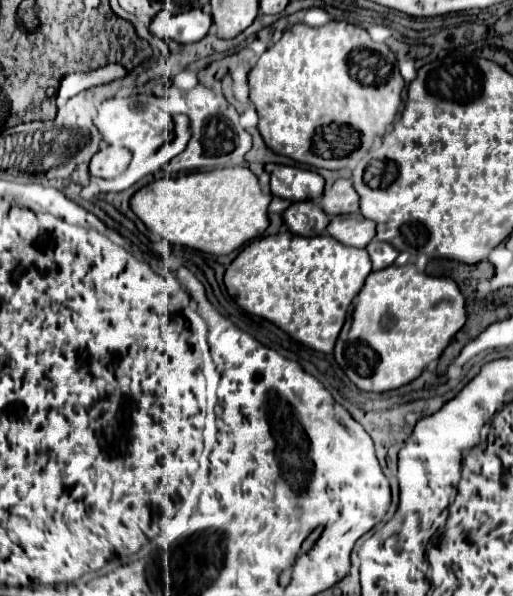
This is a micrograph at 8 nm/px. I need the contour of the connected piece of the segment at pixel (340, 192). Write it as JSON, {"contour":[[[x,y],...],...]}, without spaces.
{"contour":[[[337,180],[329,190],[323,192],[319,204],[327,216],[359,212],[359,196],[351,180]]]}

